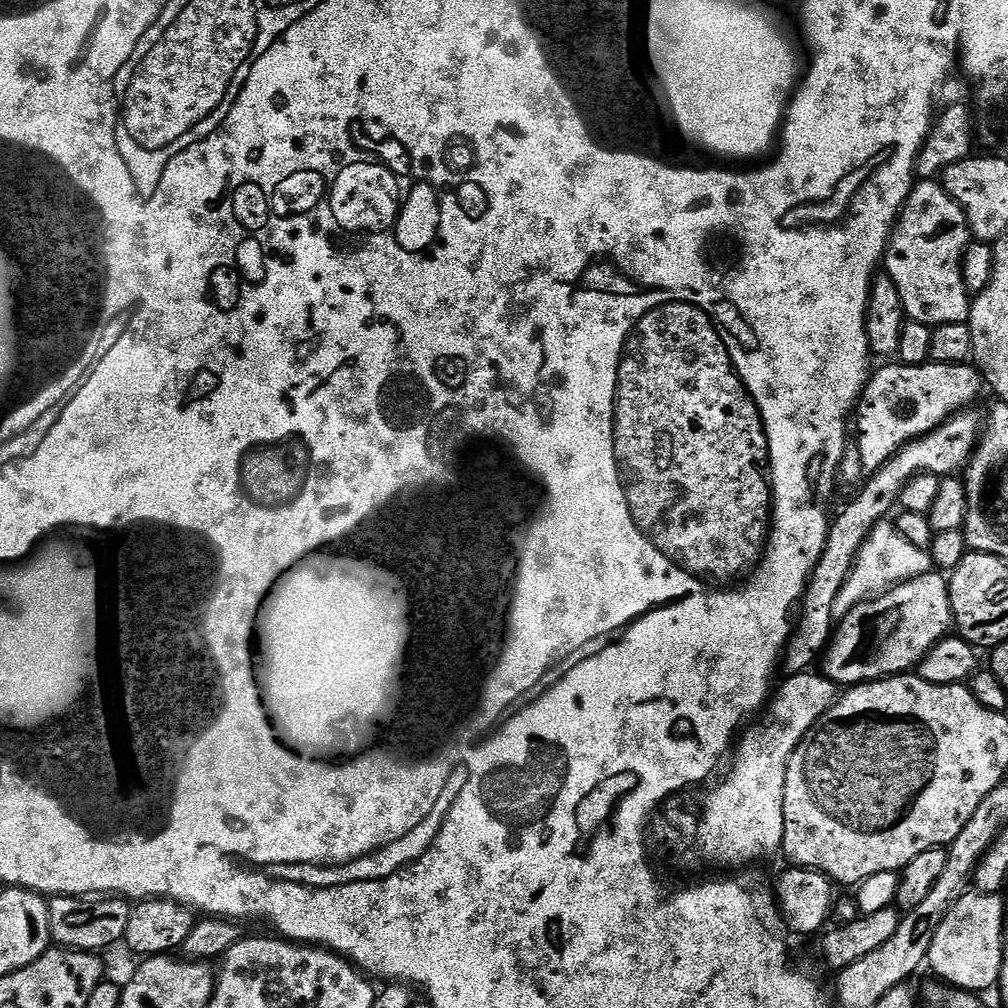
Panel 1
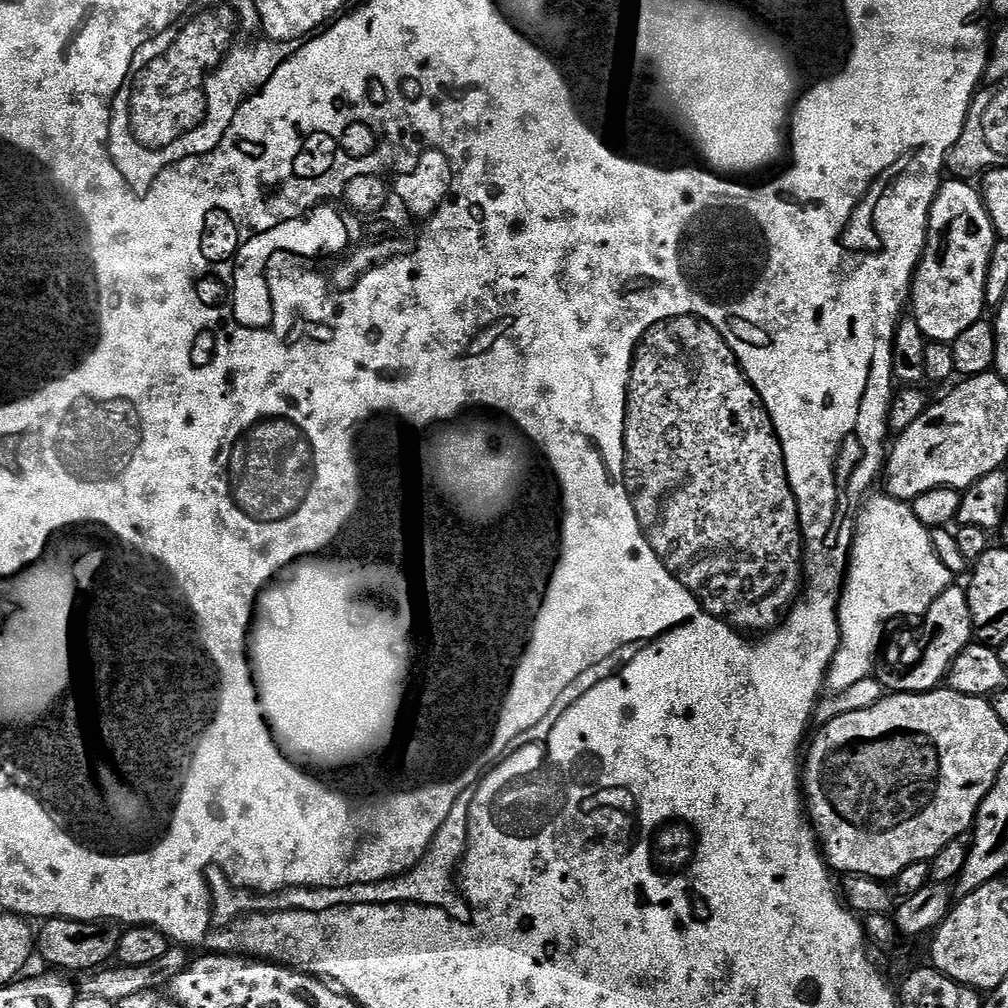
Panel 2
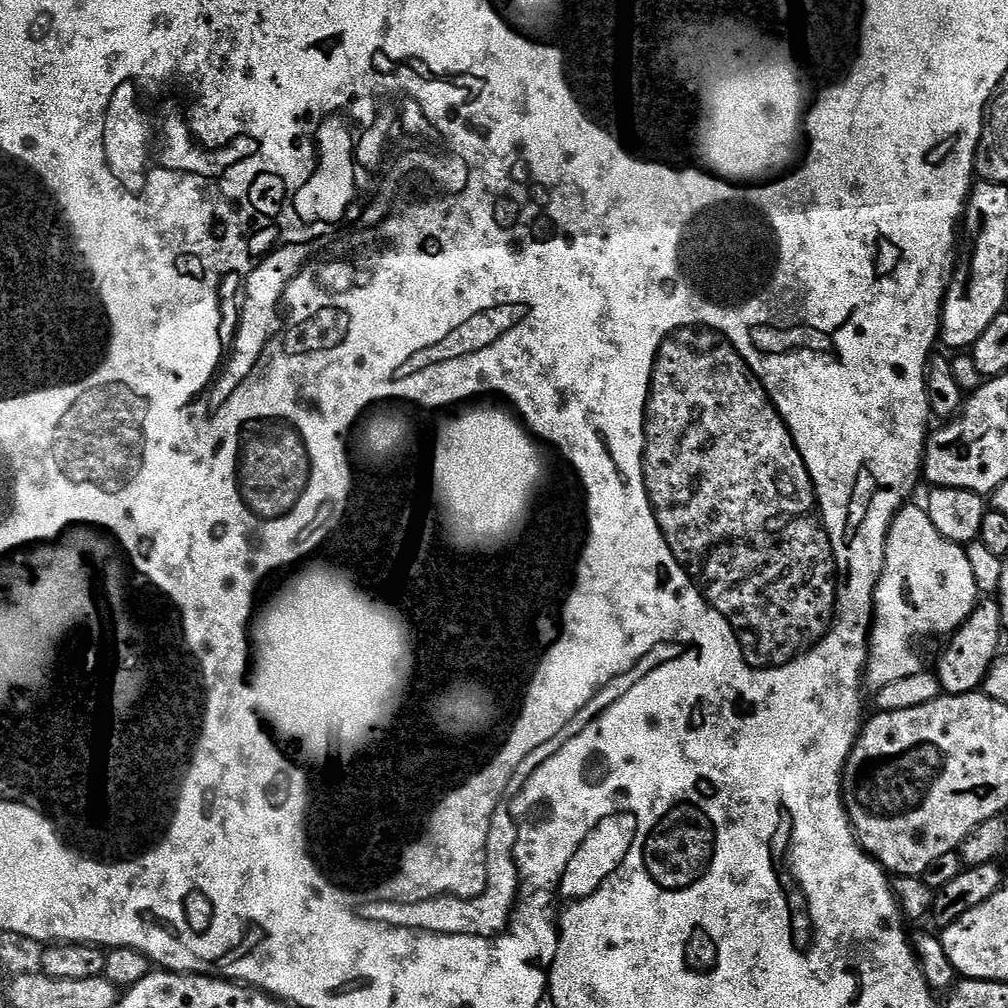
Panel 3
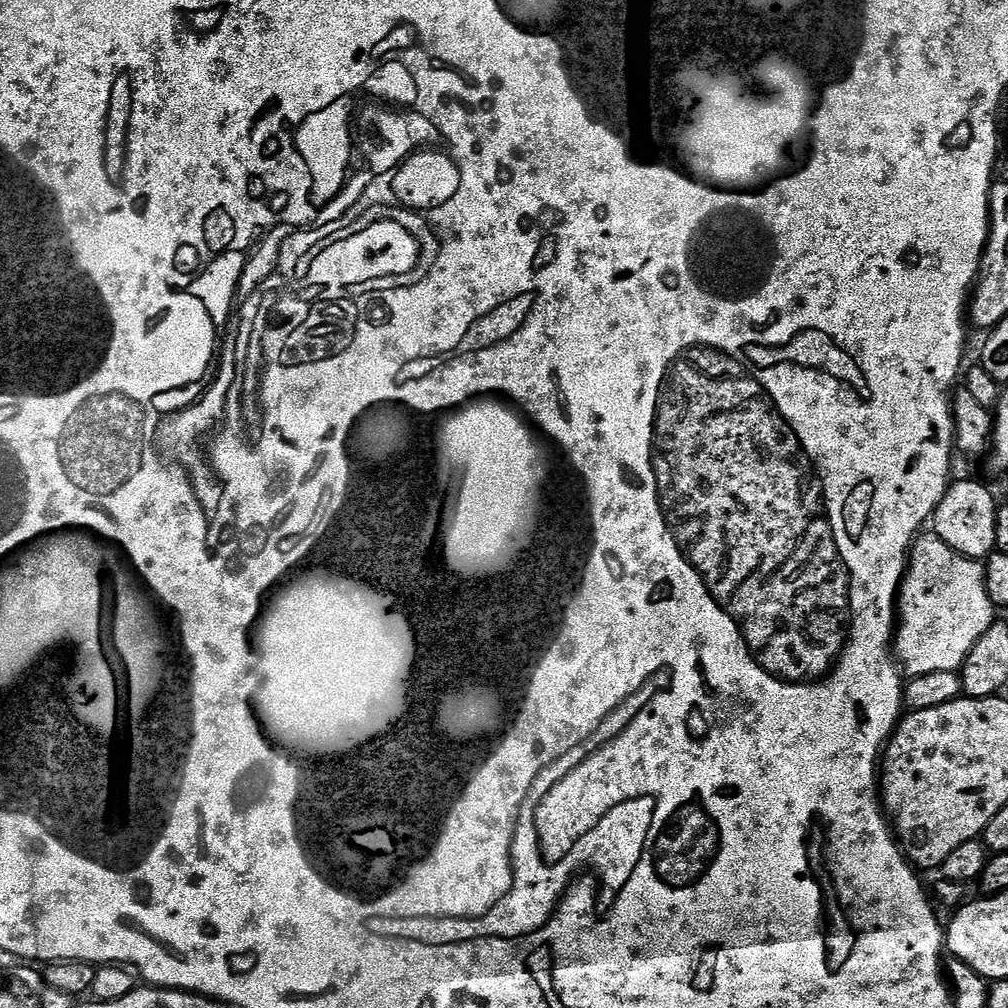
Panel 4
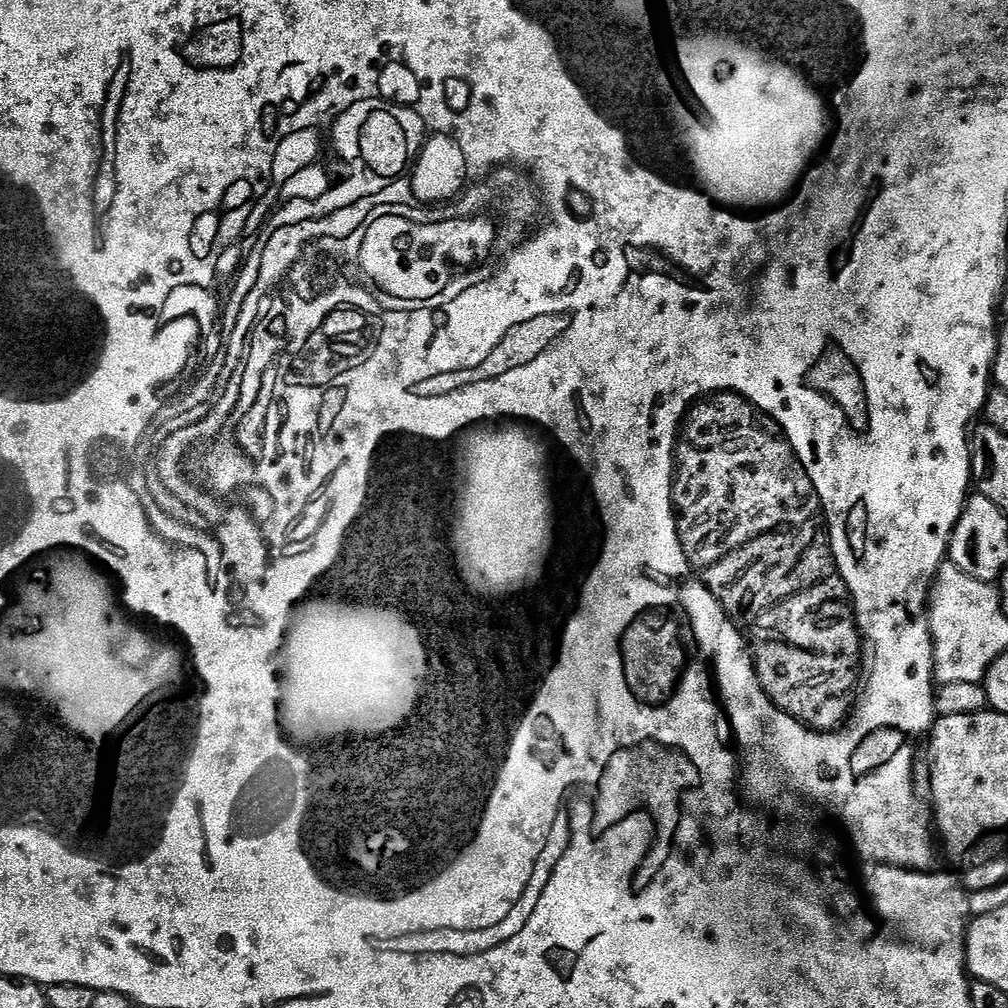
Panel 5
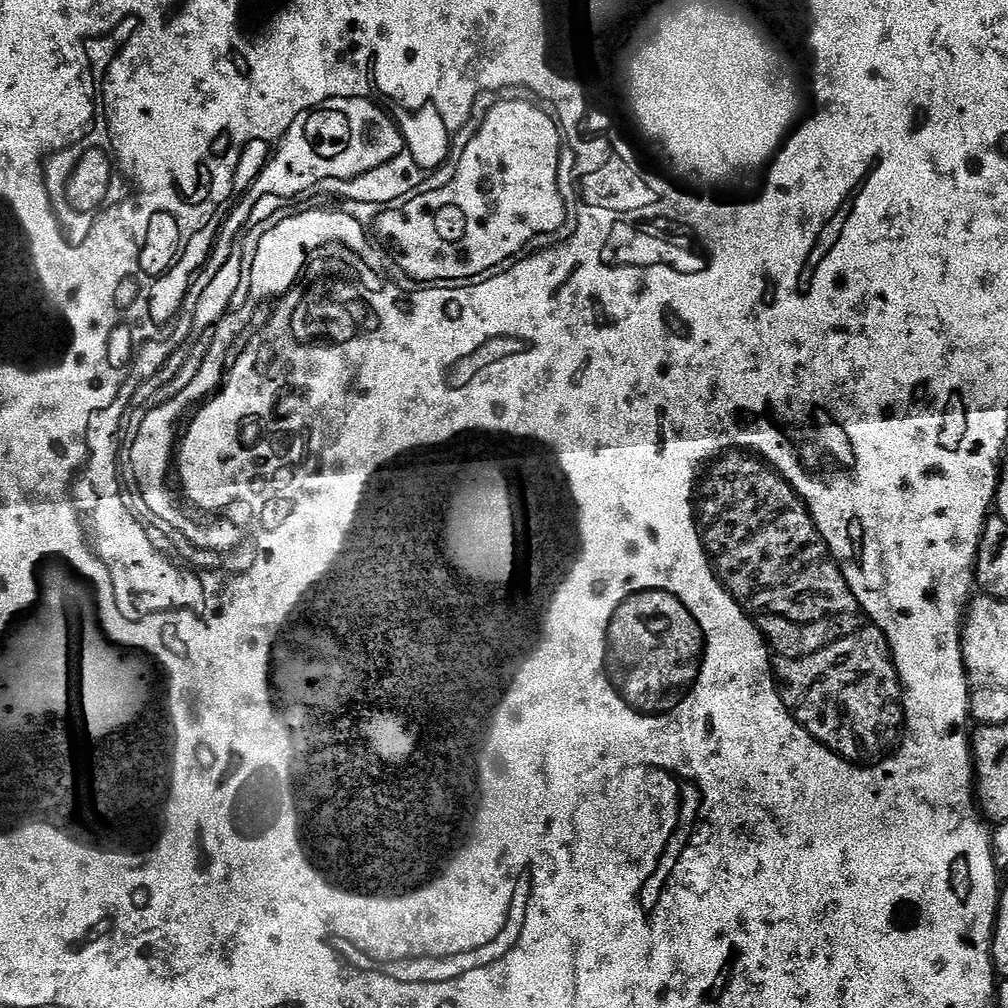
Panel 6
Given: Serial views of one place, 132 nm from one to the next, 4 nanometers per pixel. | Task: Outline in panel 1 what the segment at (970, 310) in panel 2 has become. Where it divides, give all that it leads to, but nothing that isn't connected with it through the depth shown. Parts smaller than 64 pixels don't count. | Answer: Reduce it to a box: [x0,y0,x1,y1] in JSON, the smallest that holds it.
[882,179,973,326]

